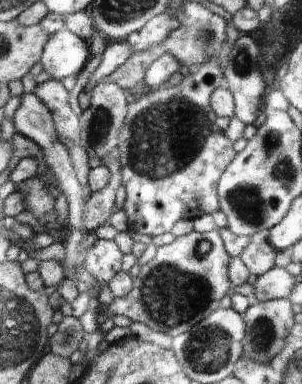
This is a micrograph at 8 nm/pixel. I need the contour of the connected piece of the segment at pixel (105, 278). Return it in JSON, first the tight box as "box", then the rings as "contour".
{"box":[86,239,123,284],"contour":[[[98,239],[97,243],[86,253],[86,268],[104,284],[117,277],[123,269],[123,257],[119,243],[115,240]]]}

